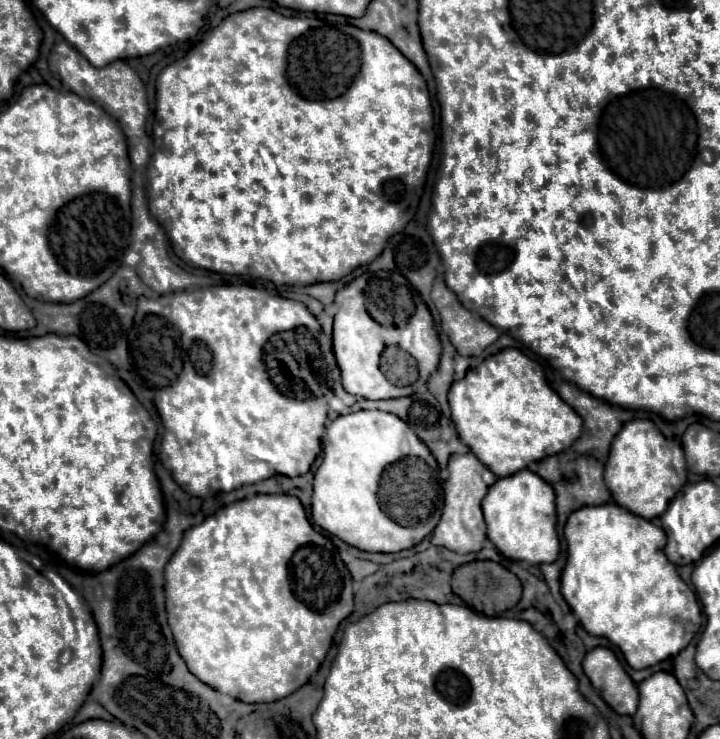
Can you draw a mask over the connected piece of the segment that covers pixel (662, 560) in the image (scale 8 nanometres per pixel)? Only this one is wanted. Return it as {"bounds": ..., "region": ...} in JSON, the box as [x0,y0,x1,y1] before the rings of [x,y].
{"bounds":[562,502,702,670],"region":[[[608,502],[600,506],[584,506],[572,512],[564,536],[568,544],[568,560],[562,570],[562,596],[592,636],[608,638],[618,646],[634,670],[654,666],[688,646],[702,626],[702,610],[694,592],[678,576],[676,566],[666,558],[666,532],[660,526]]]}

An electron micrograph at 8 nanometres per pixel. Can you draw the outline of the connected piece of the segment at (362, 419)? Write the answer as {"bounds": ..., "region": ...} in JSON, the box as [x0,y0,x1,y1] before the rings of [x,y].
{"bounds":[312,410,444,552],"region":[[[360,410],[338,416],[326,428],[322,450],[324,458],[312,484],[312,520],[320,528],[366,552],[400,552],[420,544],[434,530],[444,506],[442,480],[434,478],[440,468],[404,420],[380,410]]]}

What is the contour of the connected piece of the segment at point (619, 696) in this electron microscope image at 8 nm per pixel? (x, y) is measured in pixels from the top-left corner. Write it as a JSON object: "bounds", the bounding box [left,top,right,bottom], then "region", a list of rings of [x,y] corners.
{"bounds":[584,648,638,714],"region":[[[592,648],[584,662],[584,672],[604,702],[618,714],[634,714],[638,706],[638,686],[626,674],[620,660],[610,648]]]}

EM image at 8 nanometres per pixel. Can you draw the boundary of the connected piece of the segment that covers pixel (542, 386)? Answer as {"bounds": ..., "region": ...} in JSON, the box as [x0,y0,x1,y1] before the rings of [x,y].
{"bounds":[448,348,582,478],"region":[[[516,348],[500,350],[482,360],[476,368],[470,368],[462,380],[452,384],[448,400],[452,408],[452,422],[460,438],[466,442],[470,452],[474,452],[474,456],[480,458],[480,462],[486,464],[498,478],[512,476],[524,470],[530,462],[562,452],[564,448],[572,446],[582,432],[580,416],[546,384],[542,366]]]}

